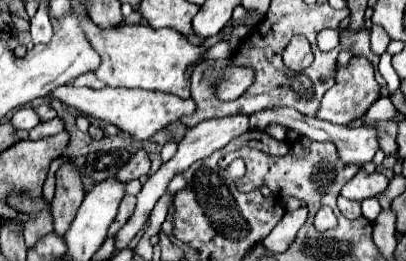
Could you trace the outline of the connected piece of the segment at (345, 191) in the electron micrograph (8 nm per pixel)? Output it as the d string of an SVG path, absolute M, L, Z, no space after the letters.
M359 169L359 173L345 183L345 187L341 189L341 195L345 199L355 199L355 201L363 201L369 197L377 197L379 193L383 193L387 189L387 177L383 173L367 173L365 169Z

